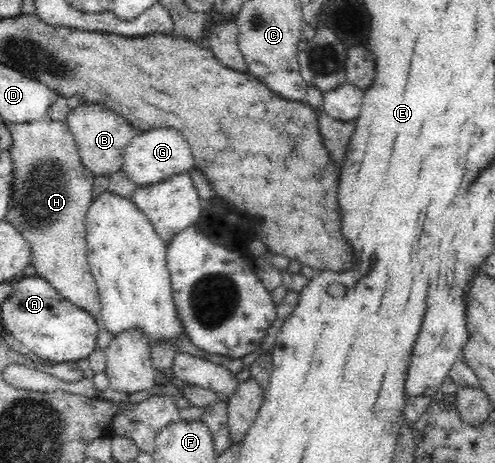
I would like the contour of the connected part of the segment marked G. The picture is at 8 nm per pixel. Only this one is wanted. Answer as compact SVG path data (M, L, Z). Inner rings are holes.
M153 128L153 130L137 131L123 153L121 169L139 186L160 181L175 173L190 172L194 168L189 144L185 142L181 132L175 128Z

